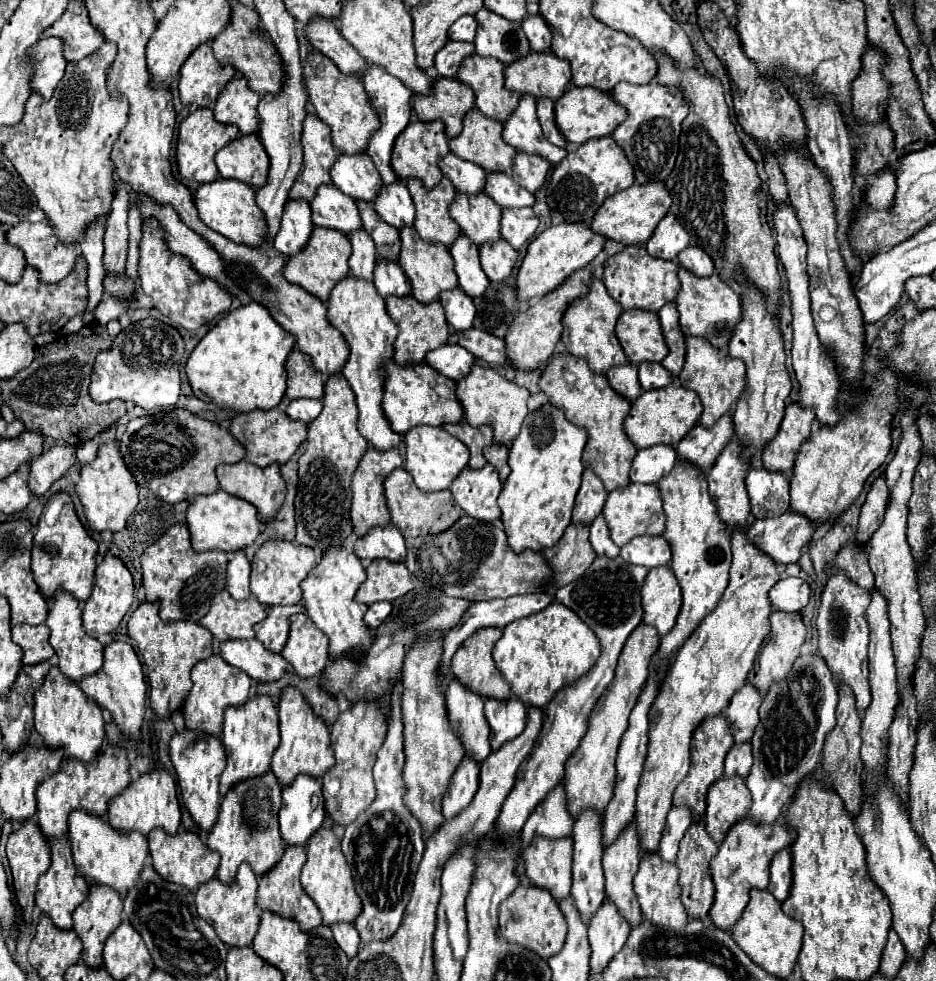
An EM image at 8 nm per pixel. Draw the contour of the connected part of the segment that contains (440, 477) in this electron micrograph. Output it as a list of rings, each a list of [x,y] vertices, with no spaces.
[[[416,426],[404,436],[406,444],[406,470],[412,474],[414,484],[424,492],[448,490],[454,478],[468,466],[468,448],[448,434],[444,428]]]

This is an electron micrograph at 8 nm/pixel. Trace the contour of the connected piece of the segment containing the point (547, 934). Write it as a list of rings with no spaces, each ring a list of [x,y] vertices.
[[[522,882],[500,906],[500,932],[508,942],[516,942],[546,960],[558,954],[566,940],[566,918],[548,890],[540,890],[530,882]]]

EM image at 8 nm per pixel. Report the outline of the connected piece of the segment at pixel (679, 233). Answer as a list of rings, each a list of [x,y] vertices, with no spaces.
[[[666,214],[660,220],[654,234],[646,242],[648,254],[664,260],[674,260],[688,246],[690,246],[690,234],[676,222],[672,214]]]

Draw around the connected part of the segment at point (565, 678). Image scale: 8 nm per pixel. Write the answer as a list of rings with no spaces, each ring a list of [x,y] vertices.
[[[560,602],[548,604],[544,610],[526,618],[514,620],[504,628],[500,642],[494,646],[494,660],[512,692],[526,704],[544,708],[554,698],[556,690],[572,684],[580,674],[586,674],[600,656],[596,634],[572,610]]]

